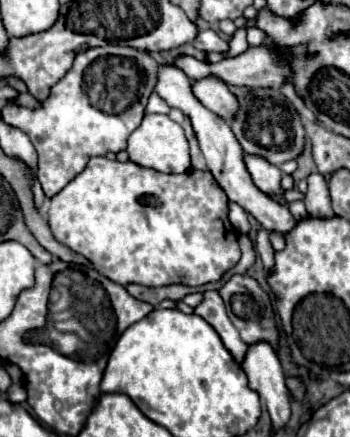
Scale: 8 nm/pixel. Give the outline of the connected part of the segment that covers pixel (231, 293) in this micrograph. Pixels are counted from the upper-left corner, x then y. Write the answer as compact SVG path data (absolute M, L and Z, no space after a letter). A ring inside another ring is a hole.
M234 274L220 290L220 296L226 304L228 310L228 318L232 320L232 324L236 326L236 330L240 332L240 338L248 344L248 342L258 342L258 340L266 340L276 348L276 340L278 340L278 328L274 322L274 310L272 310L272 302L268 298L268 294L260 288L260 284L246 276L246 274Z

